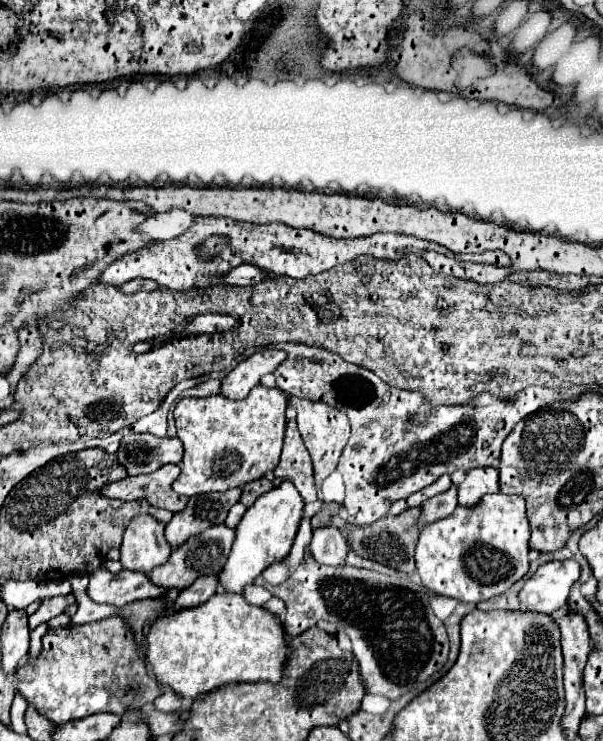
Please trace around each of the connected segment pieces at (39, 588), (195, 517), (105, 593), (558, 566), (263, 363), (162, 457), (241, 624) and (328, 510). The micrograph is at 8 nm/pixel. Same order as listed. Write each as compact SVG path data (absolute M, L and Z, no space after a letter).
M7 579L1 589L1 601L9 607L9 611L15 609L25 609L33 601L45 599L45 597L55 597L55 595L73 594L73 587L67 579L63 581L15 581Z
M241 489L191 497L187 507L175 513L171 523L165 527L165 539L173 549L177 549L193 535L201 535L201 531L213 525L221 525L229 509L239 501L239 497L241 497Z
M99 567L89 575L87 595L96 603L125 607L139 599L159 597L165 589L159 589L149 583L149 577L143 573L127 571L113 575L105 567Z
M571 559L541 565L519 591L521 609L553 613L567 603L571 585L579 579L579 565Z
M275 349L259 351L251 357L247 357L227 377L221 379L221 395L225 399L233 399L233 401L245 399L249 395L249 391L259 383L261 375L273 373L283 359L285 359L285 353L275 351Z
M149 433L129 435L121 441L117 459L127 469L127 475L145 475L167 463L179 463L183 459L183 443L177 437L161 439Z
M215 593L207 603L195 609L183 609L179 613L155 619L145 635L149 641L147 661L153 665L157 681L167 683L175 693L191 699L227 683L241 683L241 681L277 683L281 681L281 667L285 667L285 659L289 657L289 639L285 635L279 617L263 607L249 605L243 599L243 595Z
M323 503L321 509L315 513L315 517L311 519L313 529L319 529L319 527L327 527L327 525L331 525L331 519L333 519L335 515L339 515L339 509L341 509L339 503Z

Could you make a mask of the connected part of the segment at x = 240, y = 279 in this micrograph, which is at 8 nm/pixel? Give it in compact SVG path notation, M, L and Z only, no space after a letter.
M245 263L245 265L239 265L237 269L231 269L229 273L225 273L225 275L221 277L221 283L223 283L223 285L249 287L249 285L255 285L255 283L267 279L267 277L269 277L269 275L267 275L265 271L261 271L259 267Z

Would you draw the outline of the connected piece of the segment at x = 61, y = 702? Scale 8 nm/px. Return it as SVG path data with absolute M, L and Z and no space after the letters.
M117 617L87 623L81 627L69 625L47 631L47 635L43 637L43 651L39 659L21 665L17 675L17 689L27 699L27 703L41 711L41 715L47 715L47 719L53 719L53 723L57 725L83 719L93 713L121 715L127 707L143 707L147 703L153 703L161 695L157 689L157 681L147 673L147 661L135 641L133 627L125 619Z

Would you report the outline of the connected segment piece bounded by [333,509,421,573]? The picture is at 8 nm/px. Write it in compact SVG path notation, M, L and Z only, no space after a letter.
M405 509L403 513L399 513L395 517L387 515L387 517L381 517L377 523L371 523L371 525L365 525L365 527L357 527L357 525L351 525L349 521L341 519L341 517L335 517L333 525L337 529L341 529L341 533L349 541L349 545L361 557L383 563L383 565L393 567L393 569L403 571L403 573L413 573L415 571L413 551L415 551L415 543L417 543L417 537L419 537L419 527L417 527L419 513L421 513L419 509Z

